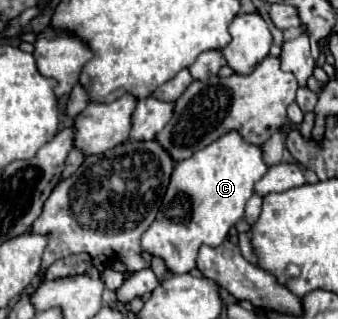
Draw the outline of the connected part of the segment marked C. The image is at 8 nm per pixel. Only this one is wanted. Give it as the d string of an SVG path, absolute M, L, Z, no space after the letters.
M235 130L227 132L225 136L217 138L209 146L205 146L203 150L195 152L191 158L181 160L181 162L175 164L171 182L169 182L167 192L165 192L165 200L169 200L167 202L167 216L159 214L157 220L143 232L141 246L147 252L157 254L163 260L167 260L167 268L171 272L175 272L175 274L185 274L185 272L193 270L193 264L195 264L199 248L203 244L207 244L207 246L219 246L219 244L223 244L223 240L227 238L229 230L243 218L245 204L253 196L253 186L255 186L255 182L265 172L267 172L267 164L263 160L261 146L249 144Z

